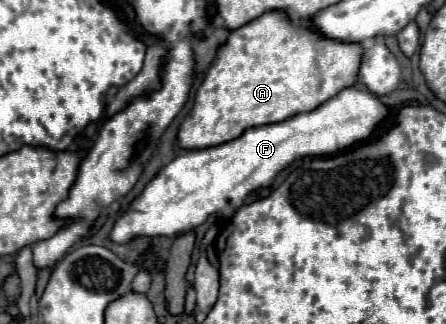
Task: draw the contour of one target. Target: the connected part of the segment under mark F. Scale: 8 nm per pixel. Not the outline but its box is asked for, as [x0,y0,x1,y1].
[110,86,390,244]

